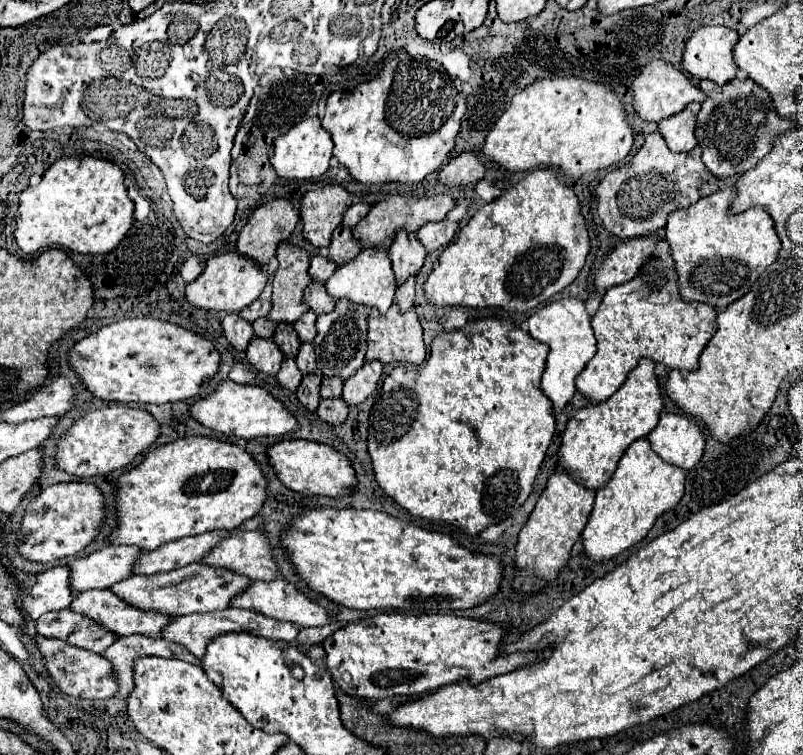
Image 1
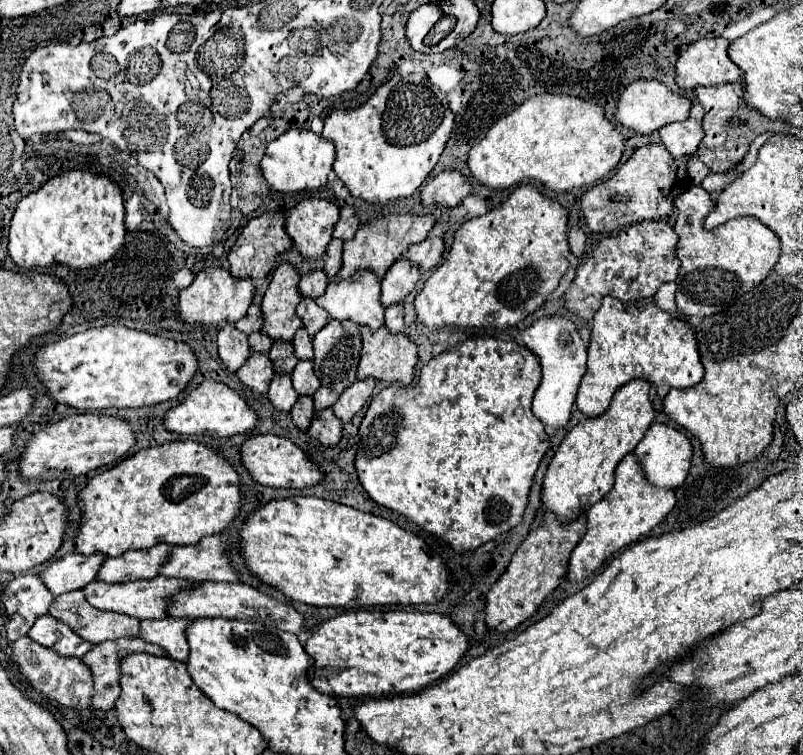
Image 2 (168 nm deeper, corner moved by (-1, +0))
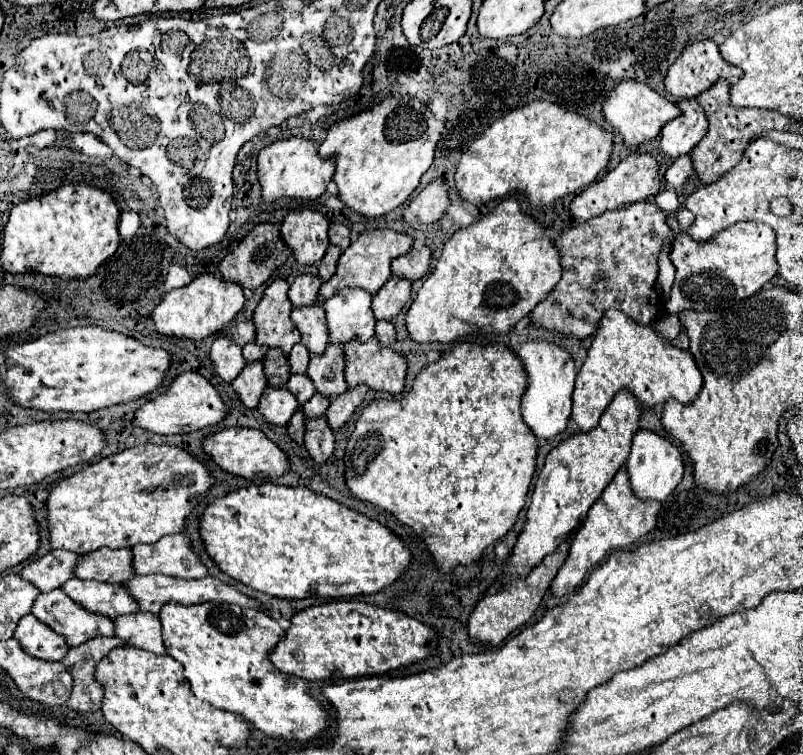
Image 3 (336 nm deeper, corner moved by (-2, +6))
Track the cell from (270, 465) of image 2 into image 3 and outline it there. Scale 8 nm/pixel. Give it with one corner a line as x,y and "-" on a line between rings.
238,427
238,429
224,429
220,433
210,435
204,441
206,453
228,473
246,477
250,481
270,481
278,479
284,473
290,471
290,459
288,455
266,437
260,429
248,429
248,427

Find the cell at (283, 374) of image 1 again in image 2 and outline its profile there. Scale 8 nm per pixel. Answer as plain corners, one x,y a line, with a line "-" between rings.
275,375
273,381
271,381
271,385
269,385
267,397
269,397
269,401
271,401
271,405
275,409
289,413
299,395
291,387
291,377
289,375

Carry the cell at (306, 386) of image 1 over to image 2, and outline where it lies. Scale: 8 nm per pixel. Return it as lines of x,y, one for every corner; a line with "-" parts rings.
299,397
299,401
291,409
291,419
293,419
293,425
299,427
301,431
307,431
309,429
309,423
313,419
313,403
311,403
311,397

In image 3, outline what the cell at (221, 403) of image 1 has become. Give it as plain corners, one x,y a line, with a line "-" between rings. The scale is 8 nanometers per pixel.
180,373
172,381
172,385
166,393
148,401
146,405
142,405
136,411
134,423
152,433
170,435
170,433
192,433
192,431
198,431
204,427
212,427
212,425
220,423
226,415
228,415
226,403
222,401
220,393
206,377
202,377
200,373

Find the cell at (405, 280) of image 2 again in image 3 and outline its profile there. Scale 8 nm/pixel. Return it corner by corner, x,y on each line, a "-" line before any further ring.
390,277
372,301
372,311
376,313
376,319
394,319
410,299
410,291
412,281
408,281
406,277

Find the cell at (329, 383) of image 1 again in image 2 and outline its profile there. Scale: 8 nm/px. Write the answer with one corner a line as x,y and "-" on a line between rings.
327,387
317,389
317,391
315,391
315,395
313,395
315,411
323,411
323,409
331,407
331,405
337,401
337,397
339,397
339,393
337,393
337,391
331,391
331,389
327,389

